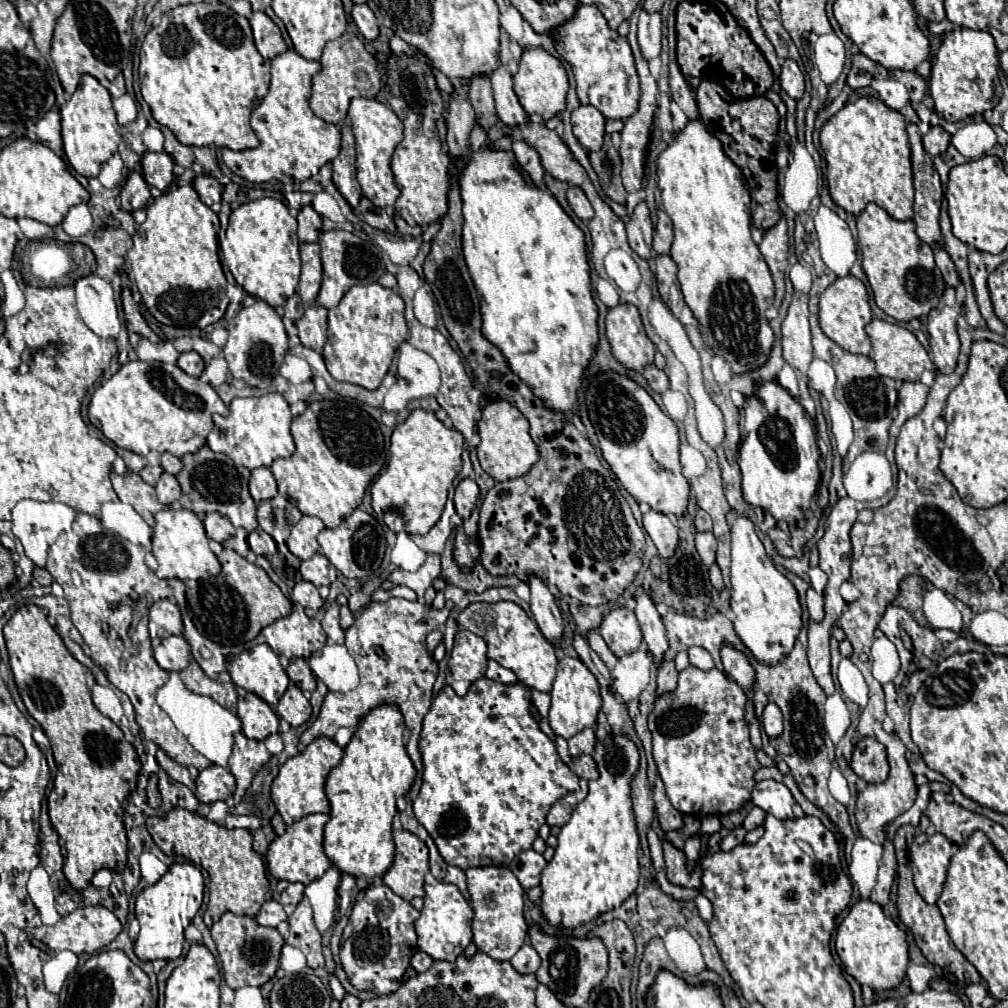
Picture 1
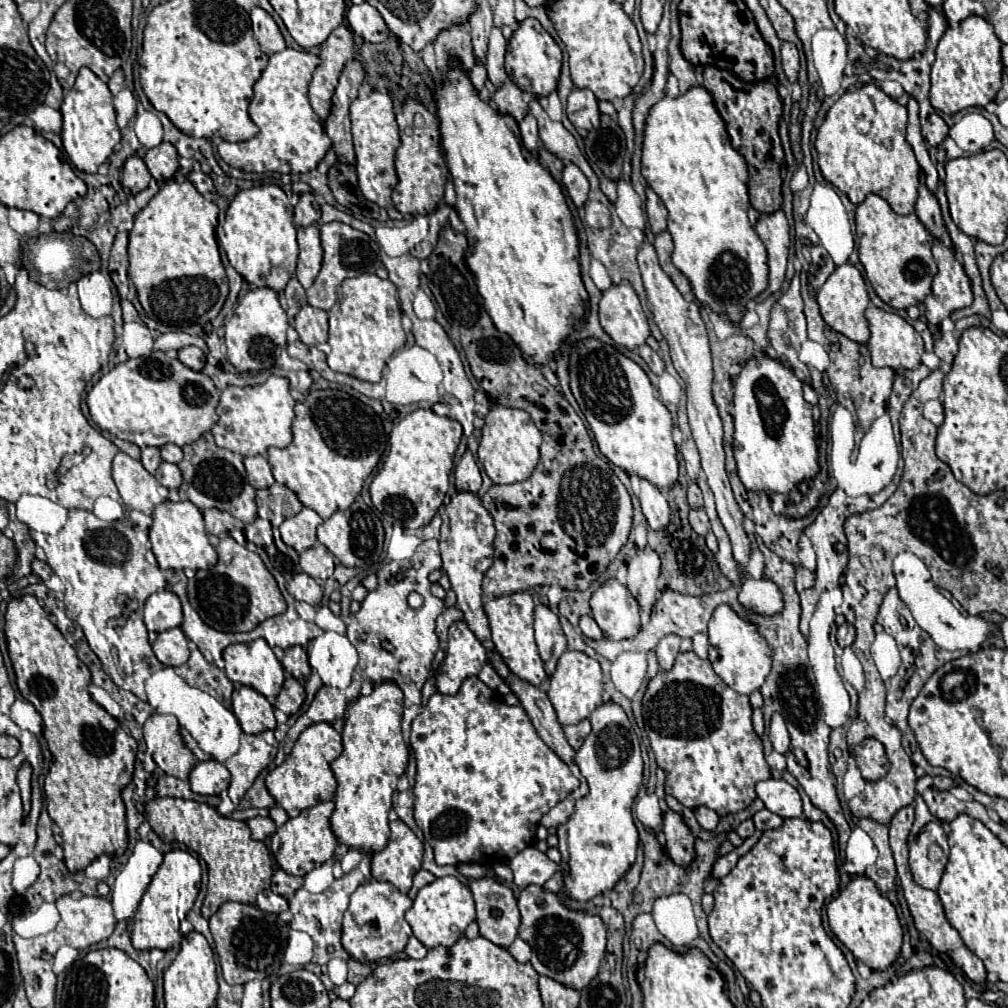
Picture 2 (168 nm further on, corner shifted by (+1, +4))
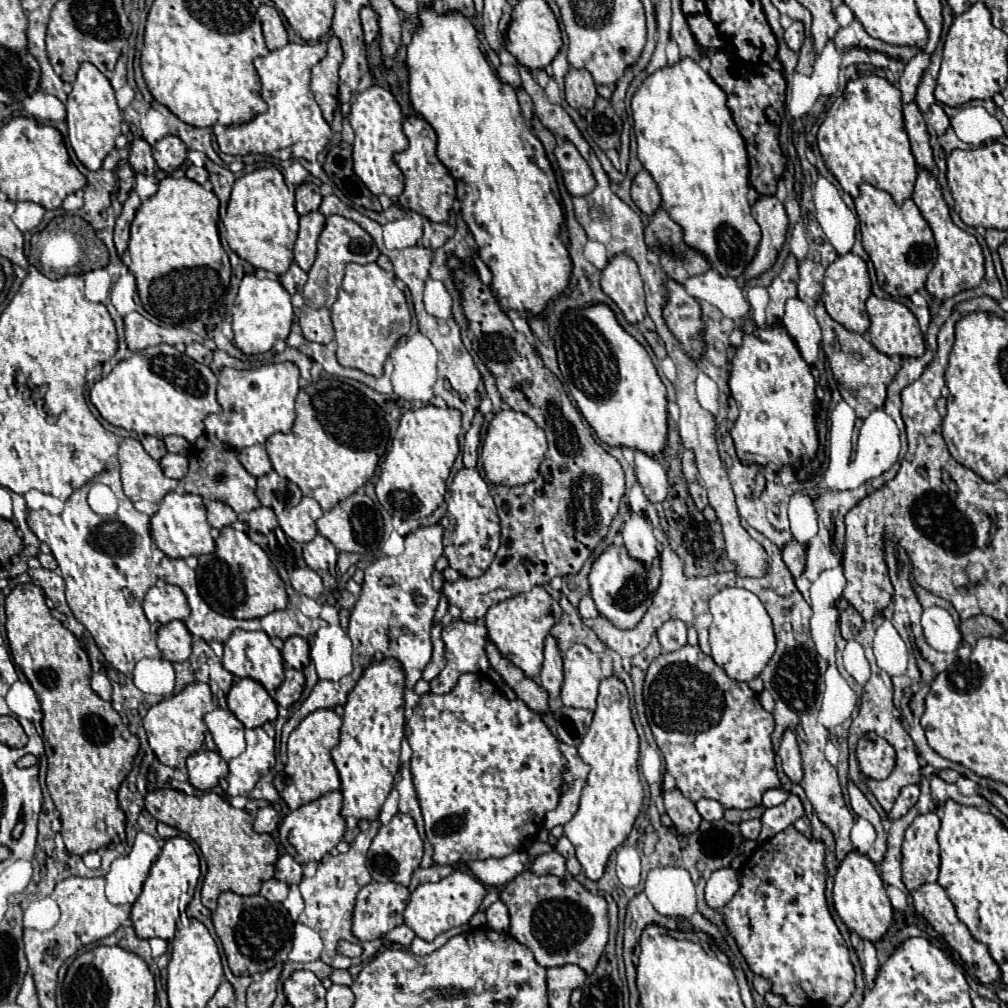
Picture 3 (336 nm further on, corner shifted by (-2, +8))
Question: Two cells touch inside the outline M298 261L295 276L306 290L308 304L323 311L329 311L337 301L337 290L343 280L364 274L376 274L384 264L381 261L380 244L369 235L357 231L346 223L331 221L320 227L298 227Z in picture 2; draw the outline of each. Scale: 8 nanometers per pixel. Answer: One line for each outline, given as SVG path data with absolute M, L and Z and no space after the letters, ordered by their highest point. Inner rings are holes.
M339 221L324 223L319 228L323 259L319 275L311 288L306 289L306 298L312 307L329 311L337 301L337 290L343 280L364 274L376 274L376 271L384 264L381 261L380 244L362 231L357 231Z
M318 224L309 225L309 227L298 227L296 239L299 255L295 276L306 290L311 288L317 275L319 275L323 259Z

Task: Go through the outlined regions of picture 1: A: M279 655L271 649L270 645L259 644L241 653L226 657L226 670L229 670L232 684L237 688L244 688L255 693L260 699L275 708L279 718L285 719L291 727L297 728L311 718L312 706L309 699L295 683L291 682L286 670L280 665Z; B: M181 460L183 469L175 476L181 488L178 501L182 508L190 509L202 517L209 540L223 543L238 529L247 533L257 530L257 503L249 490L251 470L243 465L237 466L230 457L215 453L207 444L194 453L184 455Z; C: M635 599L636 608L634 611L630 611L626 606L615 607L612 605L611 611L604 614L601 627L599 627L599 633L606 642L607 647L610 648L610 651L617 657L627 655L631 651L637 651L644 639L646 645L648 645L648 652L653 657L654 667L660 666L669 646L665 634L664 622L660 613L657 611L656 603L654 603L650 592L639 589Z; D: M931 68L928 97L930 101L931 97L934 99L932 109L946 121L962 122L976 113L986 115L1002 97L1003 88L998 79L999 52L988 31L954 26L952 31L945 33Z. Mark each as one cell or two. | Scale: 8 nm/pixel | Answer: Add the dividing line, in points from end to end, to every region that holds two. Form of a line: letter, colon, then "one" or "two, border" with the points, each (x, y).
A: two, border (290, 681), (282, 694), (274, 706)
B: two, border (203, 517), (207, 512), (217, 511), (237, 529)
C: two, border (634, 611), (639, 625), (643, 638)
D: one

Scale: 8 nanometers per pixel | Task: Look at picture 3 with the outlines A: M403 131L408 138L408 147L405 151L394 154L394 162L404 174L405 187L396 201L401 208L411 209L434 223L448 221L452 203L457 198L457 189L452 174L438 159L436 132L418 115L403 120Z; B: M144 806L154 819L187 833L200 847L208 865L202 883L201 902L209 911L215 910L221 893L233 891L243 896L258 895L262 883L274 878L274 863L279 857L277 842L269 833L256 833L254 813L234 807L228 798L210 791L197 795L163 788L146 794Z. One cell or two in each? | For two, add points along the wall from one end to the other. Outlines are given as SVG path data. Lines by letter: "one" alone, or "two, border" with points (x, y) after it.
A: one
B: one

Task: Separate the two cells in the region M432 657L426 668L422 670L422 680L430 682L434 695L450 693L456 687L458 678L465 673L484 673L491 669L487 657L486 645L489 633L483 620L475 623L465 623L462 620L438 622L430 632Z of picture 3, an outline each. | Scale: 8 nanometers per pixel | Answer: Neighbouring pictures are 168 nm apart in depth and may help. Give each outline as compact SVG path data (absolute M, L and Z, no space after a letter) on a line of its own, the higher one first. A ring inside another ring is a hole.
M448 619L444 622L441 639L444 644L444 668L430 682L431 692L434 695L450 693L456 687L458 678L465 673L484 673L491 669L487 657L486 645L489 641L489 633L483 620L475 623L465 623L462 620L453 621Z
M444 621L438 622L432 626L432 630L430 632L432 657L430 662L428 662L428 665L426 665L426 668L422 670L422 680L432 681L432 679L442 671L442 668L444 668L444 644L441 639L443 624Z

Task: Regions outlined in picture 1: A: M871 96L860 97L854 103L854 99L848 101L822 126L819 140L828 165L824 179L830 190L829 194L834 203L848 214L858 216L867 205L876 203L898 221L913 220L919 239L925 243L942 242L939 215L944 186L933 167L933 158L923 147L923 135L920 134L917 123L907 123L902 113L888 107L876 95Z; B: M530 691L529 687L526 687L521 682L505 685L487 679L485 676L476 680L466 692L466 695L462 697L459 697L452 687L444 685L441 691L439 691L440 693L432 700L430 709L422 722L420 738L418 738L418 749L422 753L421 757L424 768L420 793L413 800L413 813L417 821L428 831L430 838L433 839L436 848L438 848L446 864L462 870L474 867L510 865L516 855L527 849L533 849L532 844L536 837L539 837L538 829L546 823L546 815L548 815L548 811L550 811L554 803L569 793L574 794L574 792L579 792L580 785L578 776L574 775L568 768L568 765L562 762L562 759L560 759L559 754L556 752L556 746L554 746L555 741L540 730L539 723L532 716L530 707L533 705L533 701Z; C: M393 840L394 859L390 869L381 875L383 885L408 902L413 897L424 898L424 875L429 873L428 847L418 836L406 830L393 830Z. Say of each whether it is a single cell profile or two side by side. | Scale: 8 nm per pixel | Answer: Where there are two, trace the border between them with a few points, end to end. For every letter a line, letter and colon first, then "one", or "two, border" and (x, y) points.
A: two, border (907, 123), (906, 132), (910, 149), (914, 192), (912, 205), (913, 219)
B: one
C: one

